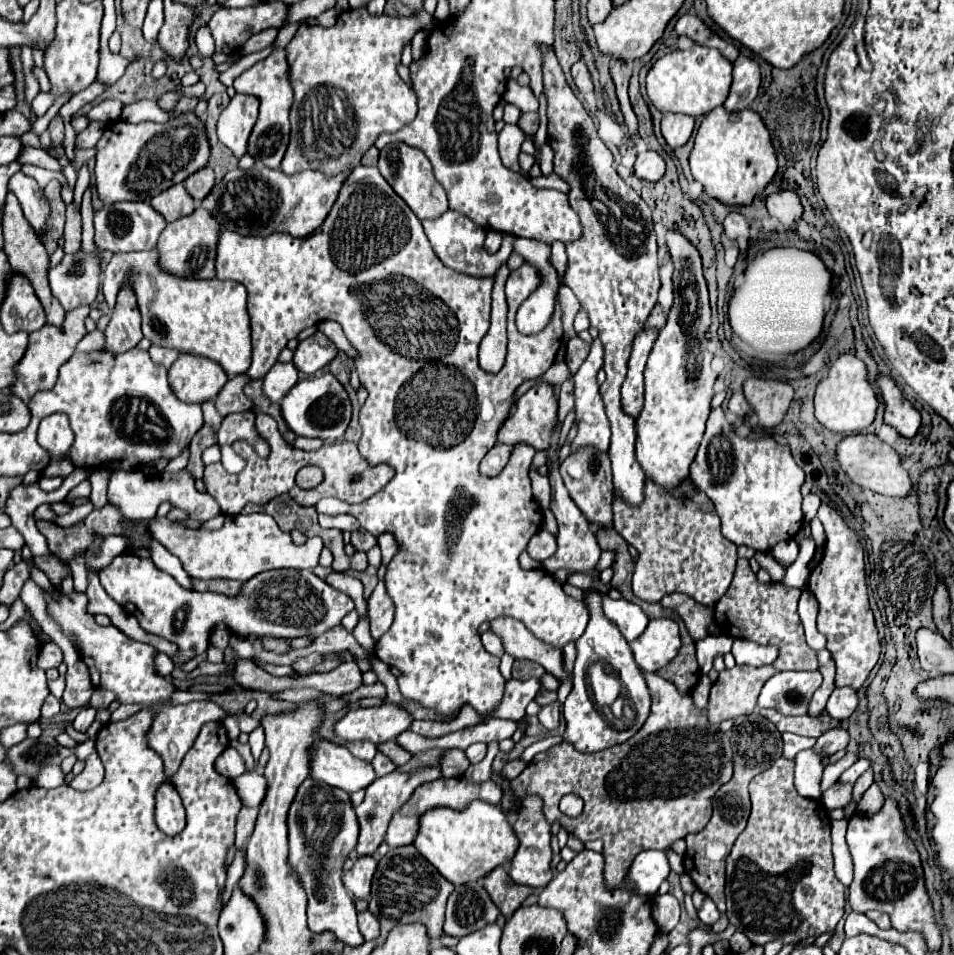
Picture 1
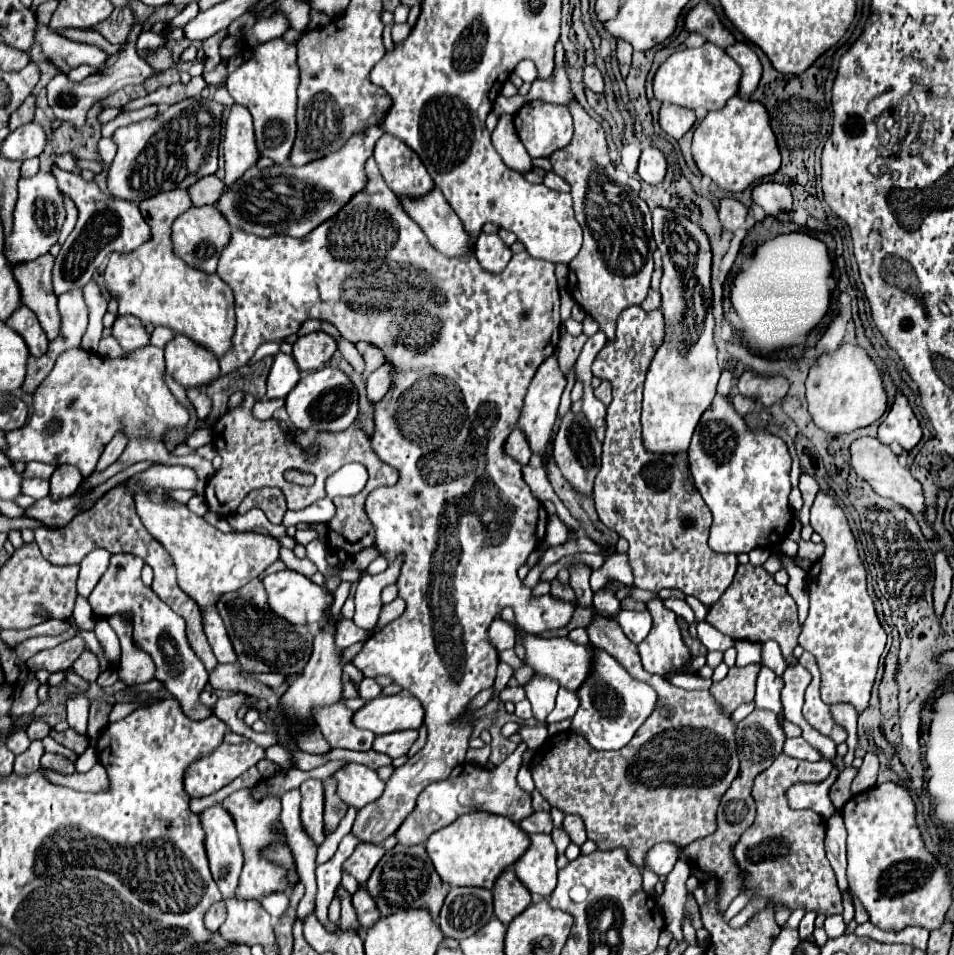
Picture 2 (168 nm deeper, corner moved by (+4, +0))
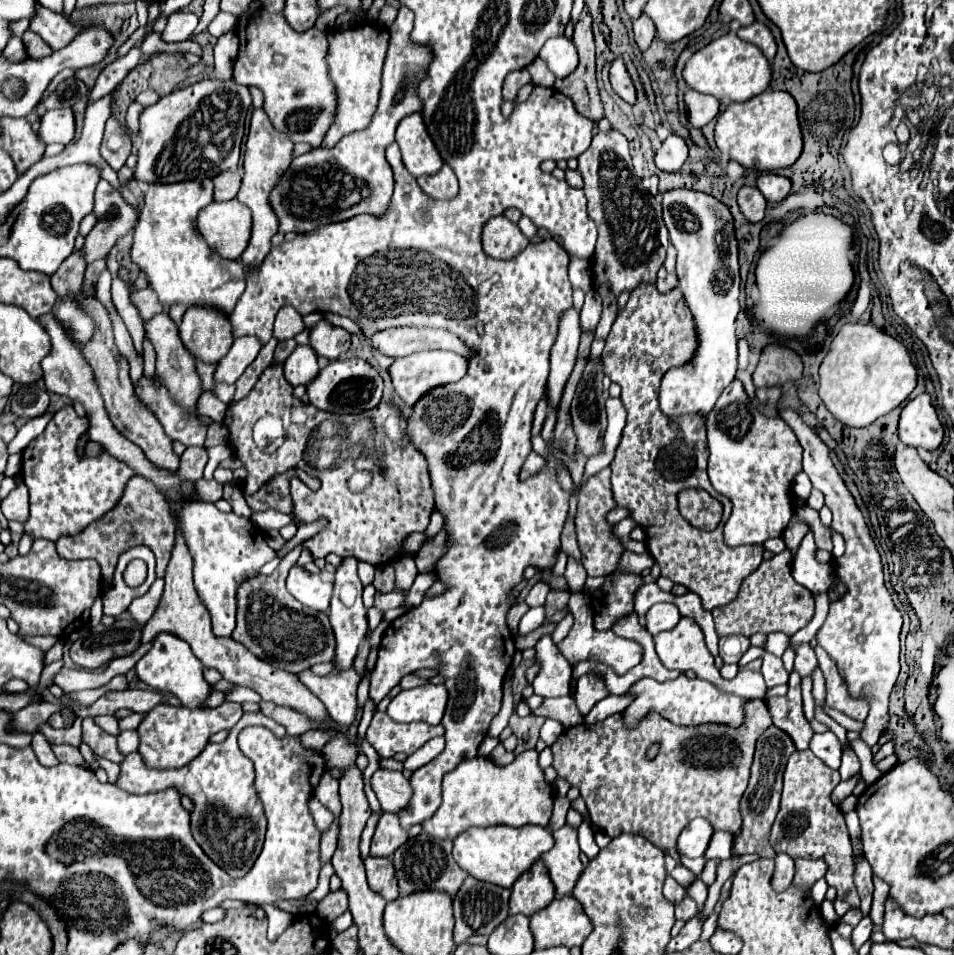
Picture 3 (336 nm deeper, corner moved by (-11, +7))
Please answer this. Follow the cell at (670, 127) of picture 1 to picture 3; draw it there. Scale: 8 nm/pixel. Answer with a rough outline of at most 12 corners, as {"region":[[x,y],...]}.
{"region":[[685,92],[691,126],[703,128],[719,112],[709,94]]}

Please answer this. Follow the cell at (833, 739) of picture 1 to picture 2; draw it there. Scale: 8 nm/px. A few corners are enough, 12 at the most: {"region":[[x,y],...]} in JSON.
{"region":[[806,651],[798,659],[810,675],[804,717],[834,743],[846,741],[830,707],[820,699],[820,671]]}

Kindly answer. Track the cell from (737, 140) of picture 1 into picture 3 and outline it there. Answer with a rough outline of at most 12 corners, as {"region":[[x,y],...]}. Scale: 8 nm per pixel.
{"region":[[789,92],[733,102],[715,144],[745,170],[791,166],[803,148]]}

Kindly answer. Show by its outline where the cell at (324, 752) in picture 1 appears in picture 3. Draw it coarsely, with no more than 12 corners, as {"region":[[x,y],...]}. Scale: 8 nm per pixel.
{"region":[[379,768],[371,788],[383,812],[409,804],[409,780],[397,770]]}

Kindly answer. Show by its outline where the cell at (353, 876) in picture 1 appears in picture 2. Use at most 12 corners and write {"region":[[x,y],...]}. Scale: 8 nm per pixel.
{"region":[[358,843],[344,871],[366,883],[386,849]]}

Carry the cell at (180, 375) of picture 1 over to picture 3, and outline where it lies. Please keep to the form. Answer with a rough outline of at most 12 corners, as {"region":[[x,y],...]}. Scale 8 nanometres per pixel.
{"region":[[187,308],[179,336],[193,358],[217,364],[233,344],[229,318]]}

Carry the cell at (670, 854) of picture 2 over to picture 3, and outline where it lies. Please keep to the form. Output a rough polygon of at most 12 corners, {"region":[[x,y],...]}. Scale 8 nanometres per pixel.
{"region":[[693,820],[677,838],[679,854],[703,856],[713,828]]}

